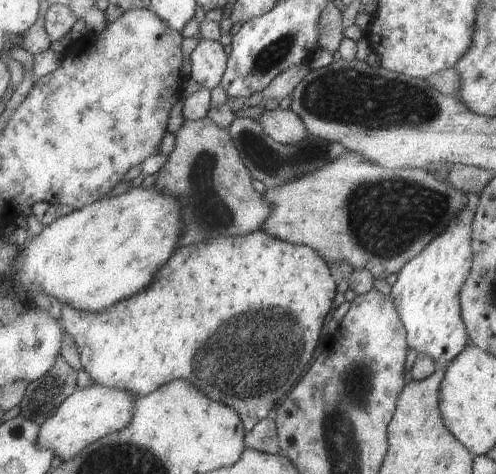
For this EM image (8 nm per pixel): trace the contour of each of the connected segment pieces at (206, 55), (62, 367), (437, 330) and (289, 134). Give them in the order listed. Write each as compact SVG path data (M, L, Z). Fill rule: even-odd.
M202 39L189 56L189 74L201 87L212 90L221 84L228 59L220 41Z
M59 354L59 360L44 378L30 383L28 394L21 402L21 414L42 426L55 417L60 407L78 392L78 370Z
M479 194L475 195L476 200L469 199L468 207L464 207L451 220L447 229L434 237L422 252L404 264L390 294L407 330L409 348L415 348L418 353L432 357L437 368L443 371L470 344L461 315L459 294L473 265L471 238L479 200Z
M275 105L264 106L266 110L258 122L274 140L285 145L295 145L309 134L304 121L294 111L289 108L282 110Z

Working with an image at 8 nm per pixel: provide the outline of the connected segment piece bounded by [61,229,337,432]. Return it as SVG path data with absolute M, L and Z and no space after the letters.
M258 229L250 234L237 237L212 237L200 244L176 248L172 256L158 269L154 280L147 289L138 294L125 298L112 305L110 309L97 312L83 311L75 306L65 304L64 318L61 322L65 330L76 340L78 351L82 358L84 370L98 385L117 388L132 392L136 398L145 397L159 386L168 384L171 380L189 380L194 386L202 390L218 402L231 406L242 419L246 432L250 432L264 417L274 414L278 404L296 386L301 377L310 368L312 354L320 342L320 332L324 328L326 317L334 304L336 296L336 282L330 273L328 263L309 246L295 245L281 238L274 238L267 232Z

